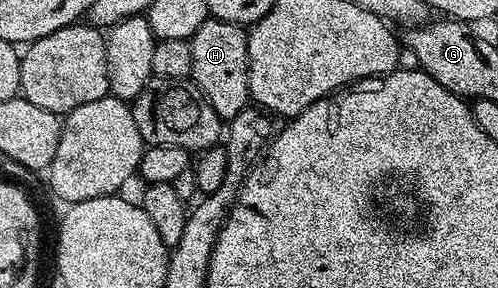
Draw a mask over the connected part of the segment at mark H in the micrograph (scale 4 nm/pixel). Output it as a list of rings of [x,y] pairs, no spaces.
[[[216,18],[204,20],[200,29],[191,37],[192,82],[202,90],[202,96],[216,109],[218,118],[229,121],[236,117],[251,102],[248,85],[248,41],[247,32],[239,24],[220,21]]]

